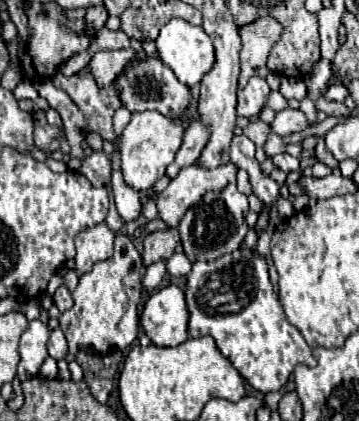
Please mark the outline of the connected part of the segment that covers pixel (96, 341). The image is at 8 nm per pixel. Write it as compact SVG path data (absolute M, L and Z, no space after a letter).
M124 234L116 236L114 252L108 260L98 262L90 272L80 276L78 288L72 292L74 306L60 314L60 328L68 340L70 354L84 370L84 382L90 394L104 404L112 392L114 376L124 350L138 336L138 304L142 296L144 262L132 240Z

